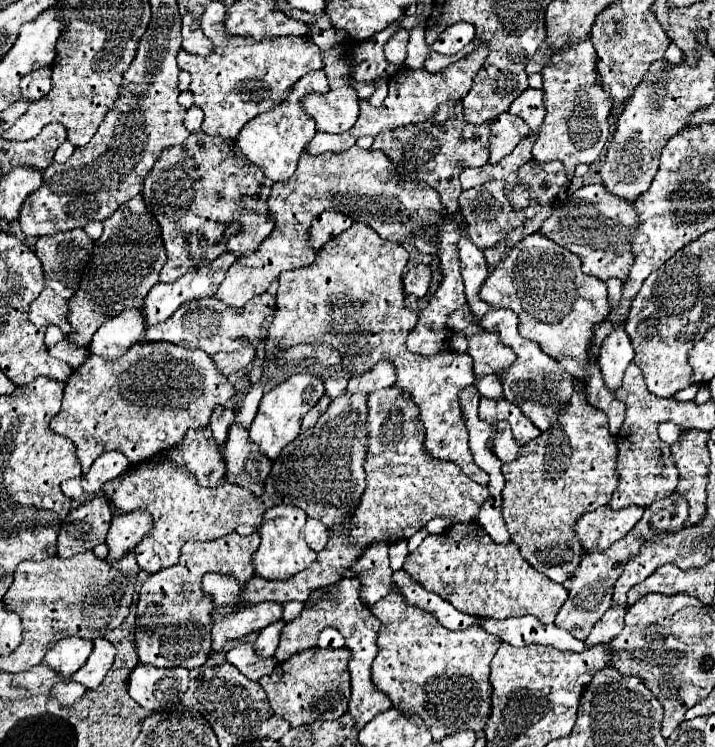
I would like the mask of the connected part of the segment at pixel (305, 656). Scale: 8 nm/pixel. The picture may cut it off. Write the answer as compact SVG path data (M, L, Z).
M310 648L276 664L272 674L260 678L260 686L264 688L274 714L288 720L292 728L316 720L340 718L348 710L350 700L350 674L346 666L348 656L350 652L346 648Z

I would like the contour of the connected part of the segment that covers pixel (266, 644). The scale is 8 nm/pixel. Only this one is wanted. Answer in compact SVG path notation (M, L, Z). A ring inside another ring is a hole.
M278 620L278 622L272 622L270 626L266 626L258 634L258 638L256 638L256 652L260 656L274 656L274 650L280 644L280 634L282 634L284 626L286 626L286 622Z

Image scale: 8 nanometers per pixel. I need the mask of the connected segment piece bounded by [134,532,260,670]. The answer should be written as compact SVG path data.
M230 532L212 542L188 542L181 549L178 564L148 576L139 592L136 610L136 652L142 664L158 668L198 668L210 654L210 610L214 604L200 590L200 580L208 572L230 572L240 582L246 582L254 574L252 554L258 548L258 532L240 536Z

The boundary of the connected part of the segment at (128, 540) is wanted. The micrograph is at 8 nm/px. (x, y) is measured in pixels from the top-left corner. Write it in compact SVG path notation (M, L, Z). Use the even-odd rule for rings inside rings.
M142 510L134 512L120 512L112 518L106 544L110 548L108 560L118 560L122 554L136 548L136 544L142 540L146 530L150 528L150 514Z

